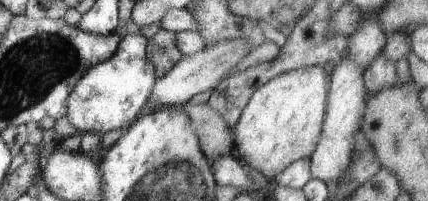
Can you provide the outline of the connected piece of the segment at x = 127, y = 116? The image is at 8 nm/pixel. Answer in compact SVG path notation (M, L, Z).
M126 35L122 38L118 52L109 61L93 67L84 78L80 78L76 89L68 99L68 120L80 134L96 133L102 136L113 130L131 126L131 122L141 116L141 110L149 102L149 97L158 79L156 66L150 58L147 58L147 41L149 39L142 35Z

